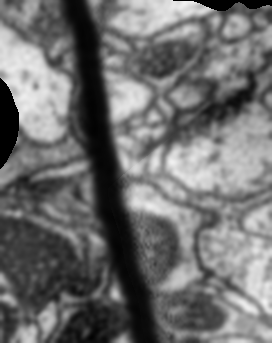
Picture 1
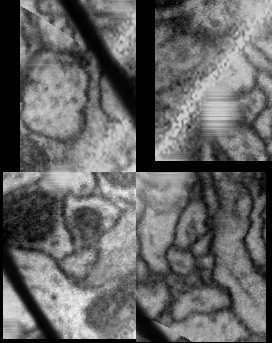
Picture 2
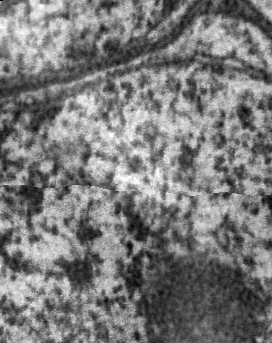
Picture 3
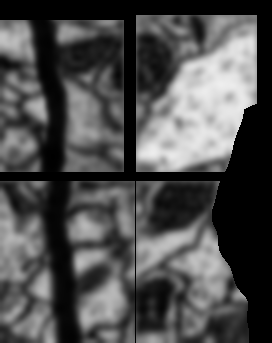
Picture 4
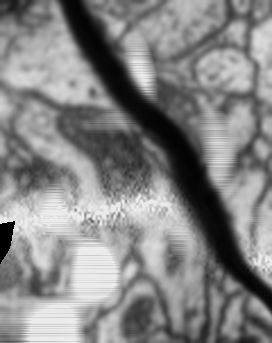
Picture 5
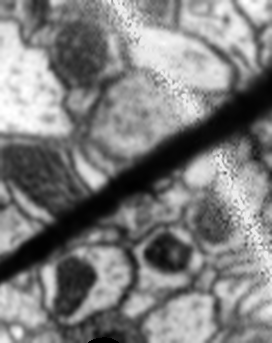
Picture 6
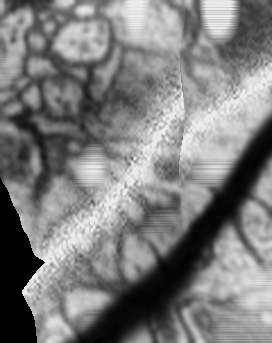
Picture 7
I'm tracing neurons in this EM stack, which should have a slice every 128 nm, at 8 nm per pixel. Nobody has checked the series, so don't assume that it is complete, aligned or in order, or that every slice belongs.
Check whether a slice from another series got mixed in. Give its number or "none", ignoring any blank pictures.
3

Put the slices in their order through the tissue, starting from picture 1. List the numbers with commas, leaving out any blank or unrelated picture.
1, 6, 4, 7, 2, 5

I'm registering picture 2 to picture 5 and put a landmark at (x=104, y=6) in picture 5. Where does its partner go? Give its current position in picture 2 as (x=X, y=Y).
(x=93, y=199)

